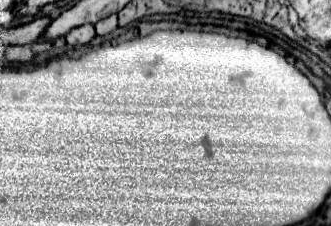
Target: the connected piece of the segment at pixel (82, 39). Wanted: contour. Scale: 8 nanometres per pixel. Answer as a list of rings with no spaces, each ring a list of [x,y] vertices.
[[[81,25],[81,27],[77,27],[77,29],[71,29],[71,31],[65,35],[69,47],[73,47],[73,45],[85,45],[85,43],[89,43],[93,37],[95,37],[95,27],[93,27],[93,25]]]

